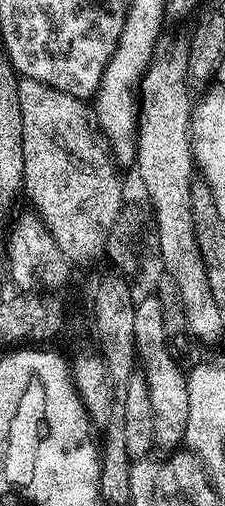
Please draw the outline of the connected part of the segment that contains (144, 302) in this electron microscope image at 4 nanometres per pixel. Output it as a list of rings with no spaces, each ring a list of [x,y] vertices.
[[[155,295],[139,298],[134,305],[134,343],[139,372],[144,375],[146,391],[150,393],[150,408],[154,411],[154,439],[161,450],[172,451],[183,442],[186,419],[190,415],[190,395],[185,370],[168,350],[170,334],[164,323],[160,298]]]

